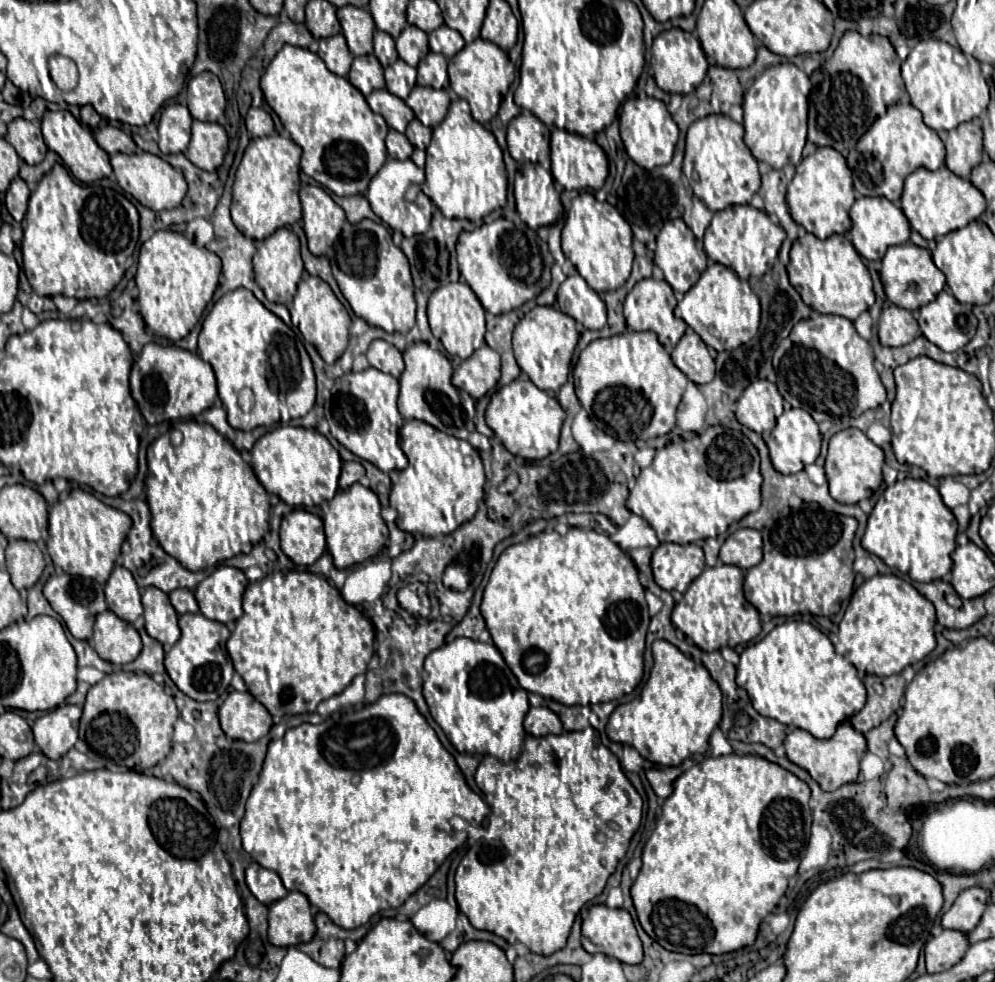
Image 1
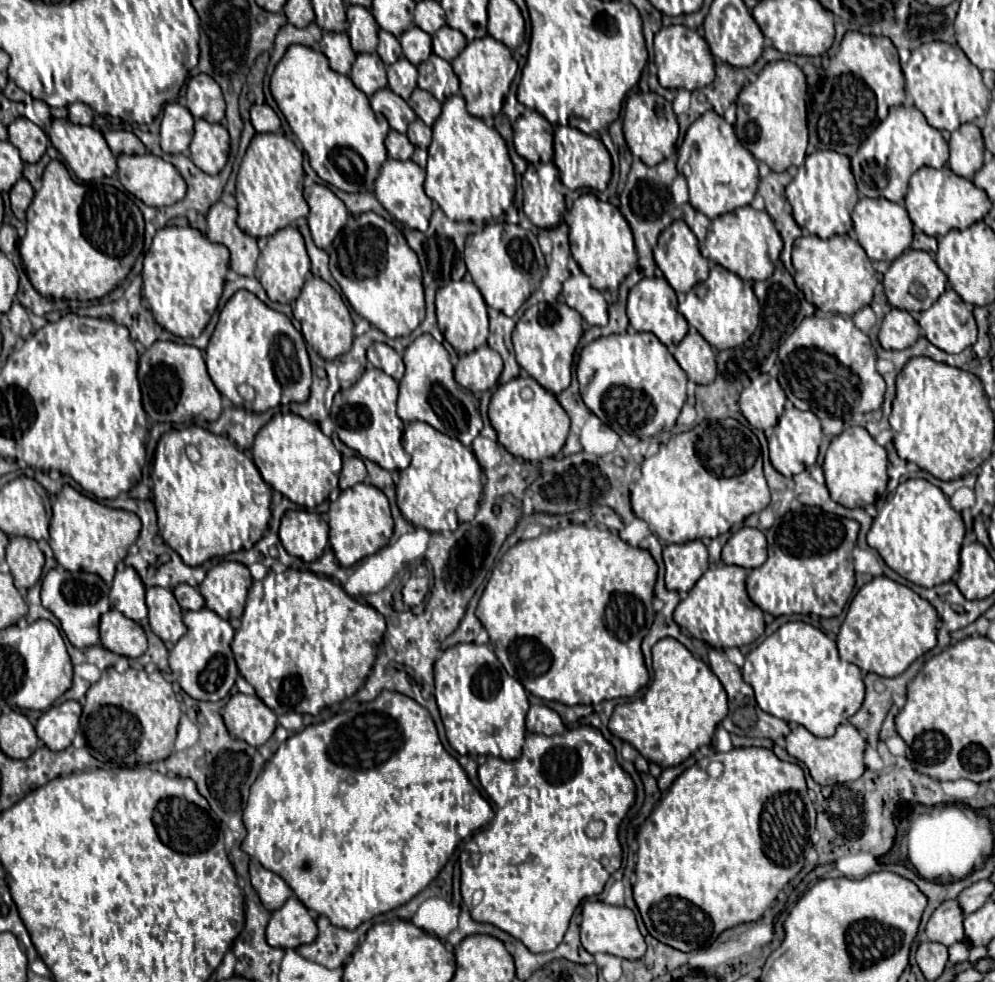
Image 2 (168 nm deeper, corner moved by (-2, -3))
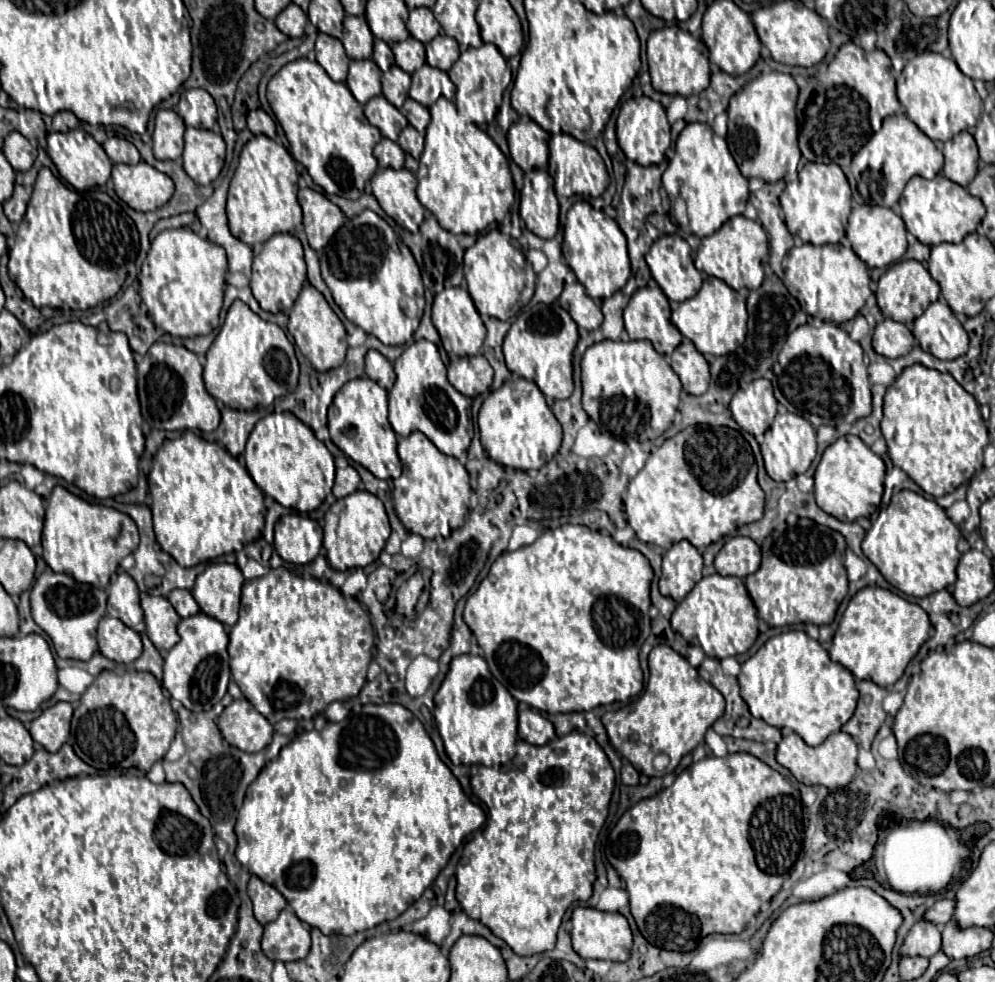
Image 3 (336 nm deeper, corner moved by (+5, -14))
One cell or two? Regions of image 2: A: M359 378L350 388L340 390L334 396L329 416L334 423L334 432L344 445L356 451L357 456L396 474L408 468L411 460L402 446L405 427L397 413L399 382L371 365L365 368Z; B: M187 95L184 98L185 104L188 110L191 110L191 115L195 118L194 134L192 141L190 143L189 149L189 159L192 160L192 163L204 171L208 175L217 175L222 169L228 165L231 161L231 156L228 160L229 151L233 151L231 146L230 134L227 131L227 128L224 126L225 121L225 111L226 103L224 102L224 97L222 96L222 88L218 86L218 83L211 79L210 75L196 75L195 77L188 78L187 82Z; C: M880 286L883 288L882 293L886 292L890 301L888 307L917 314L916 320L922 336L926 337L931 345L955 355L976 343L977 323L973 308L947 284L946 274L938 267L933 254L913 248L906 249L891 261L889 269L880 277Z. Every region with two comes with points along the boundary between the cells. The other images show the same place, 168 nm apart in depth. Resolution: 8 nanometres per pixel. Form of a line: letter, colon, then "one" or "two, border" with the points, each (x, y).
A: one
B: two, border (195, 120), (203, 118), (209, 122), (220, 121), (223, 123)
C: two, border (948, 285), (929, 307), (917, 314)

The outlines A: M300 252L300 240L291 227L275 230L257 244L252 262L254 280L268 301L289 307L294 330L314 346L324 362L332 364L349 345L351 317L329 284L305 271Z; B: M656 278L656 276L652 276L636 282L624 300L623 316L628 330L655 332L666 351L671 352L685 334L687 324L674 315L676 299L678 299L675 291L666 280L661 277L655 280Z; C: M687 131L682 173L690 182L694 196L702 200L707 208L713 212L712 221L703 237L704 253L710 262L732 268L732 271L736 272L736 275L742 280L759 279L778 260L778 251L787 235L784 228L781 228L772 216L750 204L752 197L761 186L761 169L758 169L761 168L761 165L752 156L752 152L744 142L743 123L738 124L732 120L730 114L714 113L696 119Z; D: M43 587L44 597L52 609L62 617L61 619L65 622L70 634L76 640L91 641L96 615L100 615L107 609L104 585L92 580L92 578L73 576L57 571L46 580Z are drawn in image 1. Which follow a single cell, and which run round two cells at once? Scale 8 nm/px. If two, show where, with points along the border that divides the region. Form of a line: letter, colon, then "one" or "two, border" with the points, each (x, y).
A: two, border (306, 272), (296, 285), (296, 291), (289, 306)
B: one
C: two, border (749, 203), (729, 205), (713, 213)
D: one

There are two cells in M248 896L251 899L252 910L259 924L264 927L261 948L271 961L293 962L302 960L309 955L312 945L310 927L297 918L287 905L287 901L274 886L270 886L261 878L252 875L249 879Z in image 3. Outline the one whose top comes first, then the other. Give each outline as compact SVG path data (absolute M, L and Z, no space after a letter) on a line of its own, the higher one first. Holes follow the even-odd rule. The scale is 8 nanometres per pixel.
M252 875L248 883L248 896L251 899L254 916L257 922L265 927L288 907L287 901L274 886L266 884L257 876Z
M285 907L279 917L264 927L261 948L271 961L293 962L309 955L312 945L310 927Z

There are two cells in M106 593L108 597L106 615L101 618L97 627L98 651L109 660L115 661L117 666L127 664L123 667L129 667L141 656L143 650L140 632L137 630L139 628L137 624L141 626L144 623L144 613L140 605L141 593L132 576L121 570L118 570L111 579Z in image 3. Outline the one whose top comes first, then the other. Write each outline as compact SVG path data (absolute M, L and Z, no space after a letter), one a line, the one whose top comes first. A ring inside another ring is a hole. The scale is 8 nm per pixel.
M118 570L111 579L107 593L106 615L137 629L143 625L144 613L140 605L141 593L135 580L125 571Z
M105 615L97 627L98 651L115 661L117 666L127 664L123 667L129 667L141 656L143 650L139 634L139 630L129 628L118 618Z

